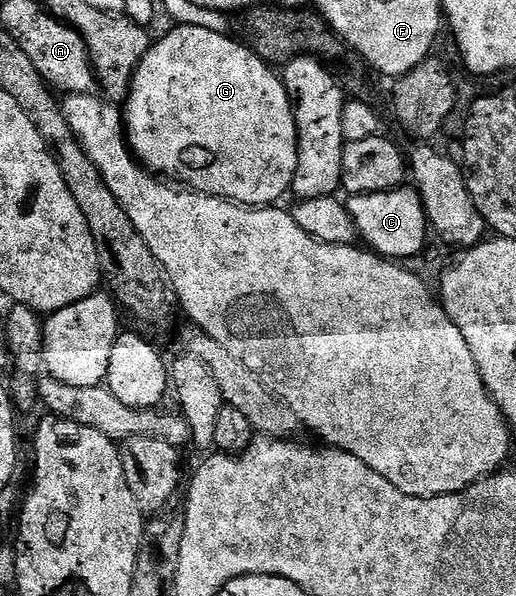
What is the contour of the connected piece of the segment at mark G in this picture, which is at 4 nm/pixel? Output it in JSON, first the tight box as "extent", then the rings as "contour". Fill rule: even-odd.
{"extent":[125,24,299,208],"contour":[[[178,24],[172,25],[170,28],[172,30],[164,38],[156,37],[152,41],[151,47],[145,52],[131,81],[131,92],[125,99],[125,133],[131,153],[152,174],[162,176],[167,180],[174,180],[201,194],[210,194],[212,198],[226,198],[228,202],[237,202],[241,206],[256,208],[267,208],[278,203],[275,201],[283,193],[286,195],[291,189],[291,181],[297,172],[297,152],[299,151],[295,109],[291,106],[291,97],[287,94],[282,77],[268,63],[261,61],[251,51],[250,46],[239,40],[234,42],[227,34],[218,34],[209,28]]]}

